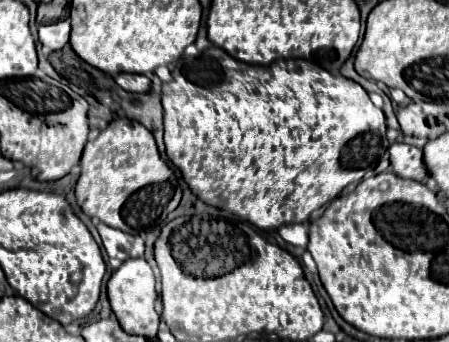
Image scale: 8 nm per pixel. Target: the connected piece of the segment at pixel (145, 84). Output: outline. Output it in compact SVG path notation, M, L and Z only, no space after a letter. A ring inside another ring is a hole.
M118 74L116 84L126 90L126 88L150 88L150 80L144 74Z

